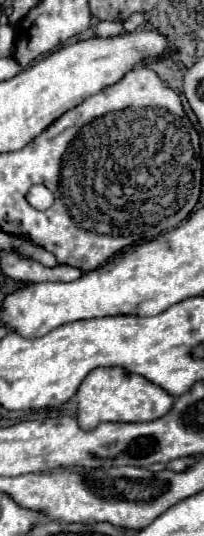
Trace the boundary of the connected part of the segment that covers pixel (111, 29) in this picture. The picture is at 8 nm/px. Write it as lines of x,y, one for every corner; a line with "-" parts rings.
99,22
97,26
95,26
95,30
97,30
97,36
101,36
101,38
109,38
109,36
117,36
117,34
123,34
125,30
123,30
123,22

